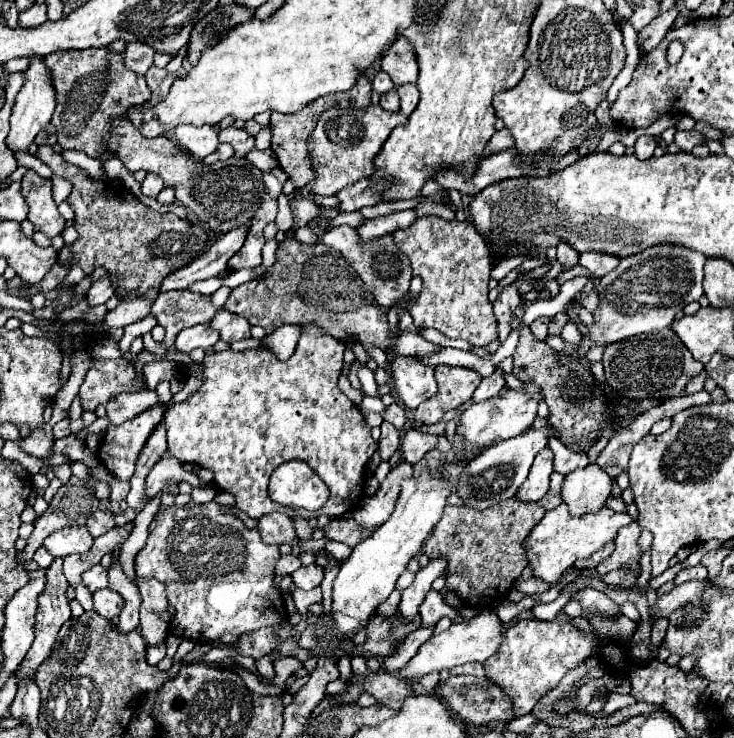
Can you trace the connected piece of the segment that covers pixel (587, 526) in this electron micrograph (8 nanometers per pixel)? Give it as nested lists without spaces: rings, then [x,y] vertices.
[[[566,503],[554,507],[544,515],[544,519],[530,531],[526,539],[526,551],[528,559],[534,567],[534,575],[540,577],[546,583],[556,583],[578,559],[588,559],[592,553],[606,547],[610,541],[616,539],[618,529],[624,525],[630,525],[632,517],[628,513],[616,513],[608,507],[600,509],[598,513],[586,513],[586,515],[570,515]]]

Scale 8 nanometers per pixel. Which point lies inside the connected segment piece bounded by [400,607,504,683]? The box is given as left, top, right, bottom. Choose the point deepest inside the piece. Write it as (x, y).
(476, 639)

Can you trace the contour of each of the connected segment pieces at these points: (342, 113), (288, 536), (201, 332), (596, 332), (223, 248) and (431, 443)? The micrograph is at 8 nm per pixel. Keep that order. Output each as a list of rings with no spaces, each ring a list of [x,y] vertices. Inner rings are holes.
[[[370,105],[364,109],[342,109],[342,107],[330,107],[326,109],[314,131],[308,139],[308,159],[312,161],[316,179],[310,183],[312,193],[318,195],[336,195],[342,187],[356,183],[362,177],[370,177],[374,173],[374,157],[392,133],[394,127],[404,125],[408,117],[402,113],[390,113],[382,109],[380,105]]]
[[[284,513],[264,515],[262,519],[258,519],[256,529],[260,531],[266,543],[276,543],[276,545],[288,543],[290,547],[300,547],[300,539],[294,531],[294,521]]]
[[[194,325],[194,327],[188,327],[188,329],[184,329],[182,333],[176,335],[174,347],[176,347],[176,351],[180,351],[180,353],[190,353],[190,351],[194,351],[196,347],[208,349],[208,347],[212,347],[218,339],[220,339],[218,333],[212,331],[208,325]]]
[[[652,247],[642,253],[630,255],[620,265],[602,277],[600,283],[600,309],[594,313],[596,325],[588,329],[592,343],[608,345],[632,335],[660,331],[668,327],[686,303],[698,301],[704,295],[702,289],[702,267],[706,257],[684,247]]]
[[[250,223],[228,231],[226,235],[220,235],[216,239],[216,243],[202,257],[194,259],[194,263],[190,263],[188,267],[182,267],[182,269],[170,273],[166,279],[162,279],[160,289],[162,291],[188,289],[190,283],[194,283],[194,281],[210,279],[210,277],[216,277],[218,273],[226,271],[226,263],[242,247],[248,227],[250,227]]]
[[[408,429],[404,439],[402,439],[402,453],[404,453],[404,459],[408,463],[418,463],[430,449],[434,449],[438,445],[438,435],[432,435],[432,433],[424,433],[424,431],[418,431],[418,429]]]

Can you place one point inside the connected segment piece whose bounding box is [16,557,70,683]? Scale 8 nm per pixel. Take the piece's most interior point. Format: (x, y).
(53, 609)

